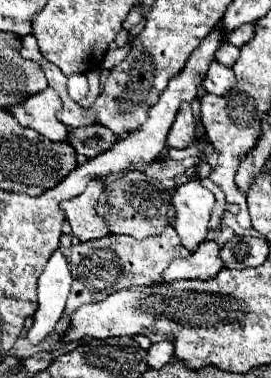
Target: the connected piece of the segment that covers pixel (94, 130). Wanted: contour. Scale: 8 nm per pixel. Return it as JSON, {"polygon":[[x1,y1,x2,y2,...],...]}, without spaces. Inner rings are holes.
{"polygon":[[88,125,68,133,68,143,74,147,74,151,78,155,86,155,88,159,108,151,116,141,118,137,114,137,114,133,102,125]]}

